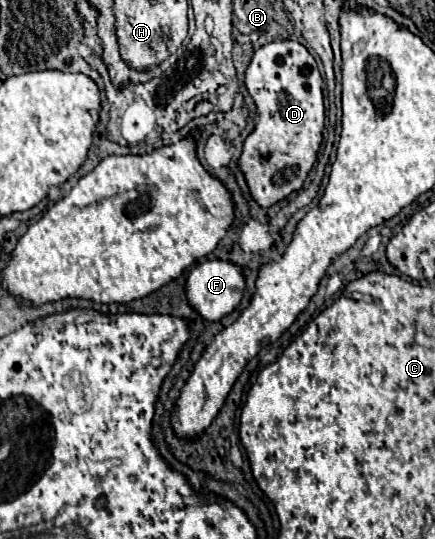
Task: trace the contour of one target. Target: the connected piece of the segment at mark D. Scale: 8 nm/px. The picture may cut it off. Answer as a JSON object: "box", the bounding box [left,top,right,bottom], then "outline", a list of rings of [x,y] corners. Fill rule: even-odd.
{"box":[238,41,324,209],"outline":[[[274,41],[254,53],[244,85],[256,105],[258,119],[254,131],[244,139],[238,169],[246,179],[250,197],[266,209],[298,191],[316,161],[324,129],[322,77],[304,45]]]}

